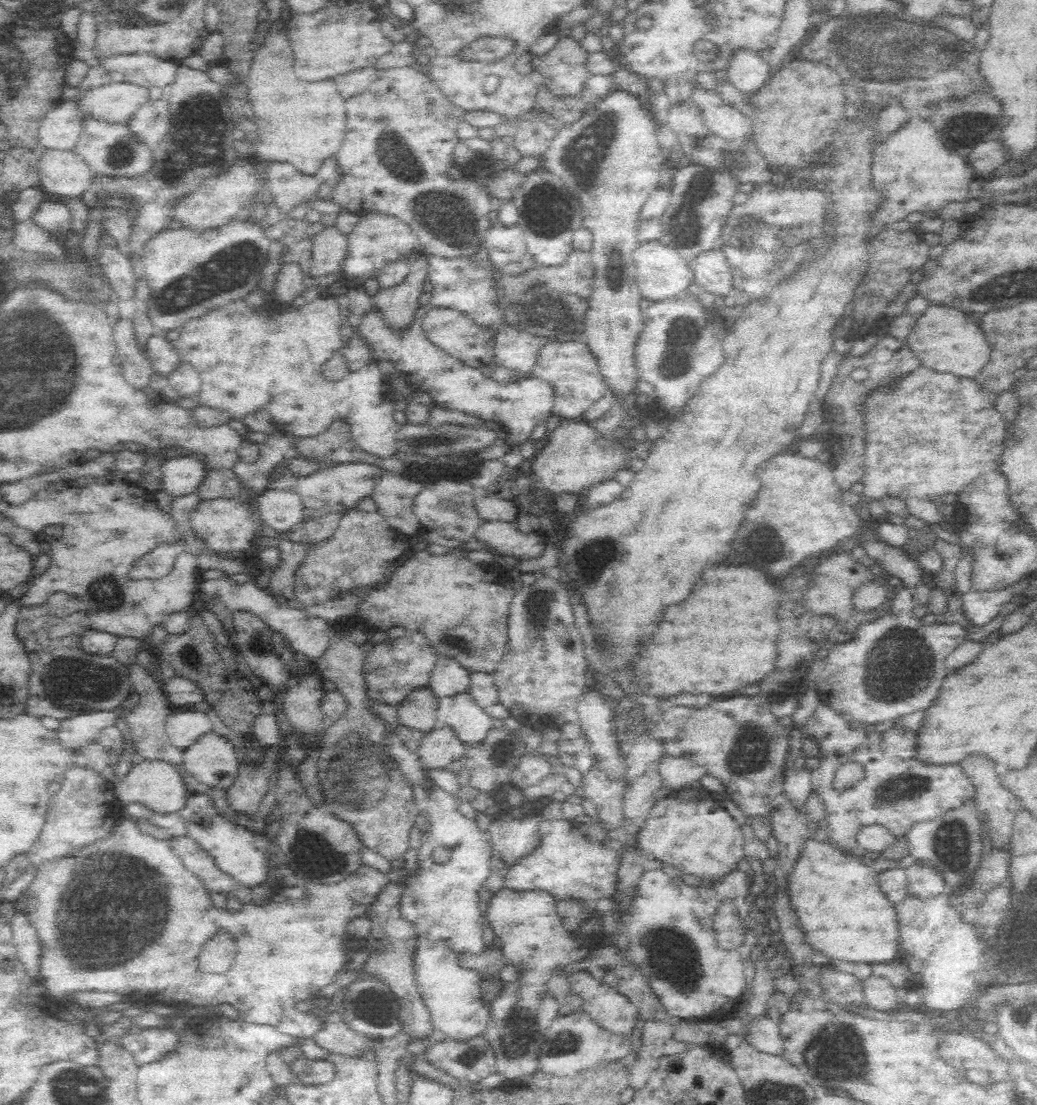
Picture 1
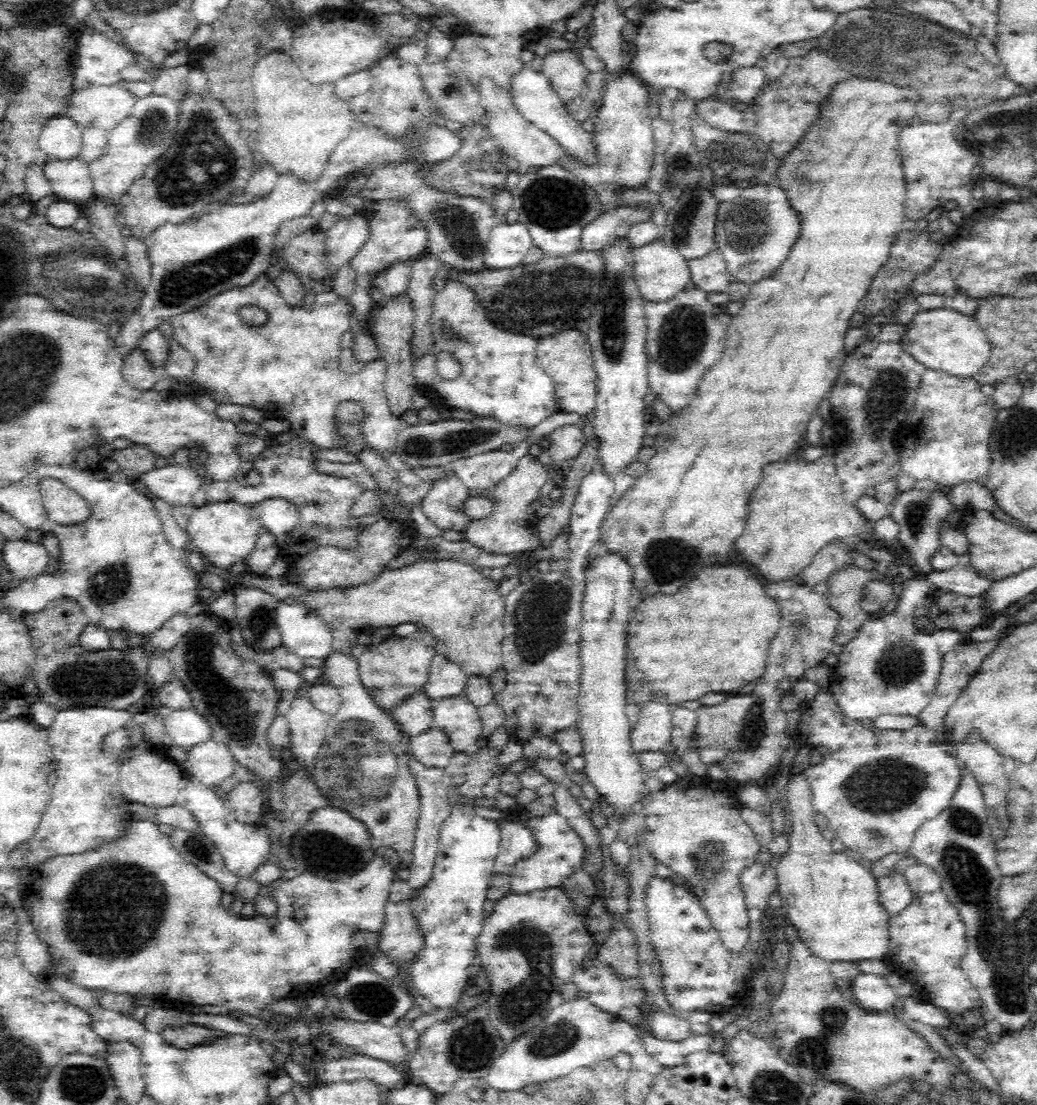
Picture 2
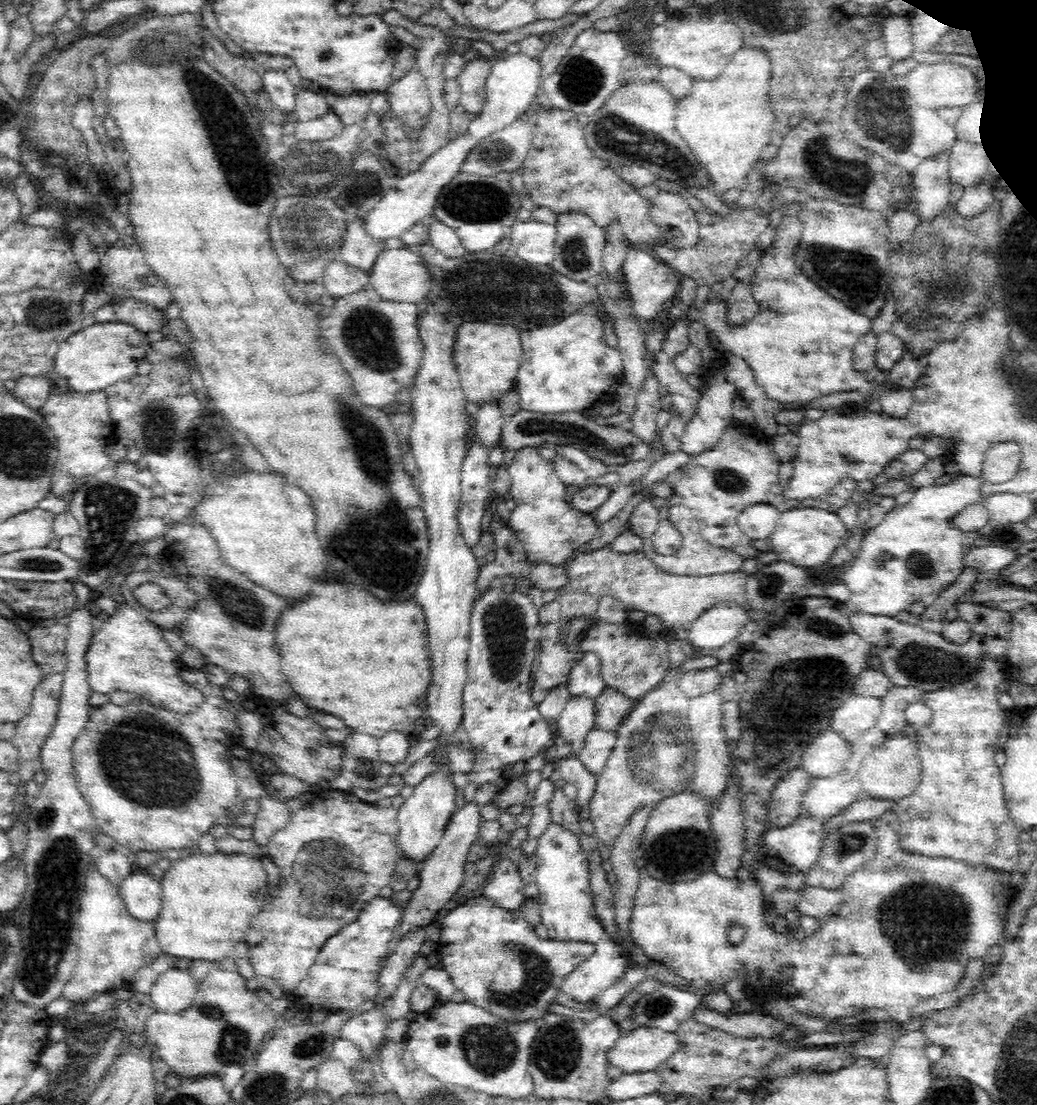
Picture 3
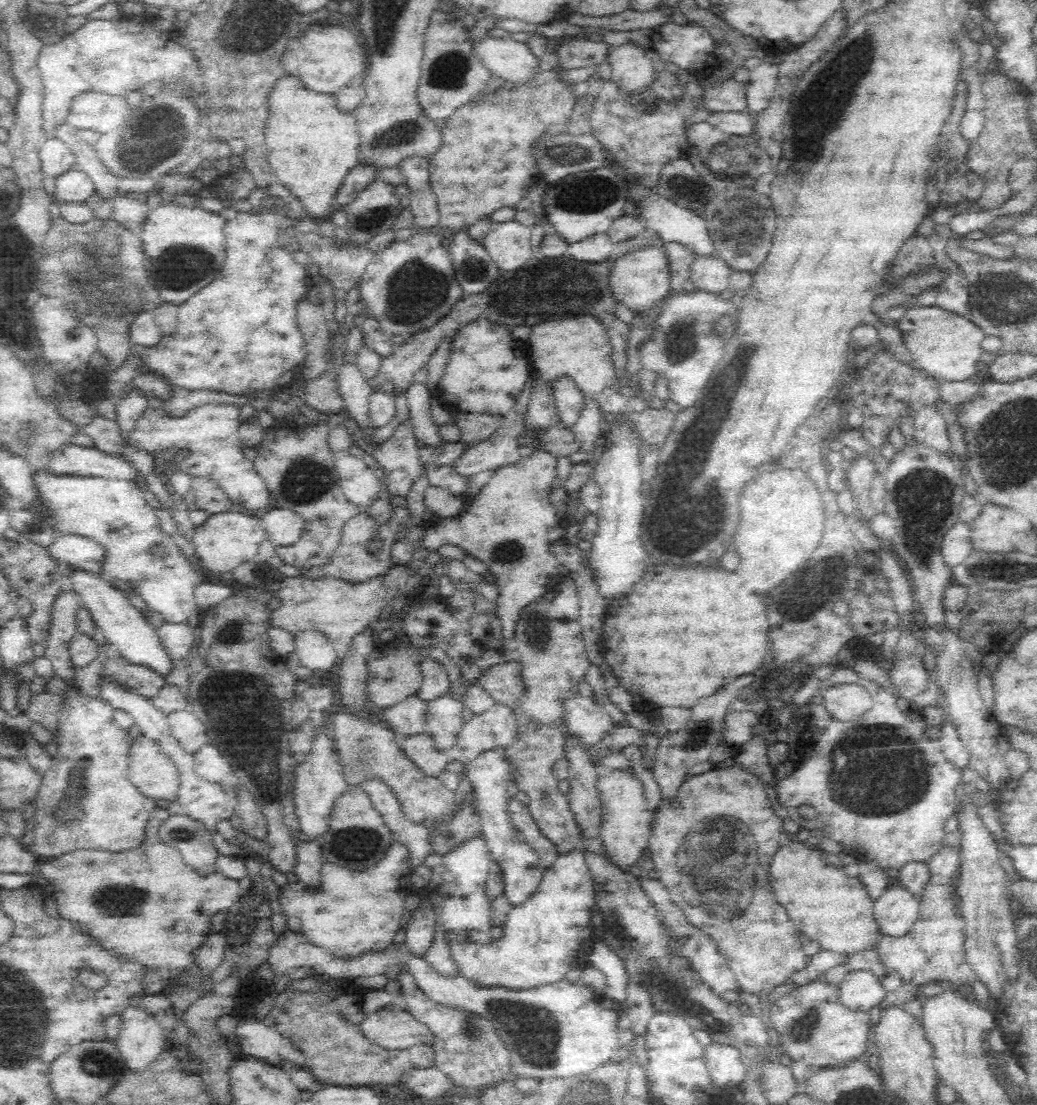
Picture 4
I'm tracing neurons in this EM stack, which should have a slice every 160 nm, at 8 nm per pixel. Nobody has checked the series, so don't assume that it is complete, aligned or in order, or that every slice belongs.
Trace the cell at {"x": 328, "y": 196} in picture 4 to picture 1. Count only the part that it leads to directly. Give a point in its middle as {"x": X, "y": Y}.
{"x": 301, "y": 124}

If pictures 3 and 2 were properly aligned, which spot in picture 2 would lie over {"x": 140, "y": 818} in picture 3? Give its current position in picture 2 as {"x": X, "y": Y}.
{"x": 889, "y": 831}

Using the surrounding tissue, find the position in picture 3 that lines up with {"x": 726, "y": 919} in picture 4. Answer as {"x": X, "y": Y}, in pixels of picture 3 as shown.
{"x": 312, "y": 928}

